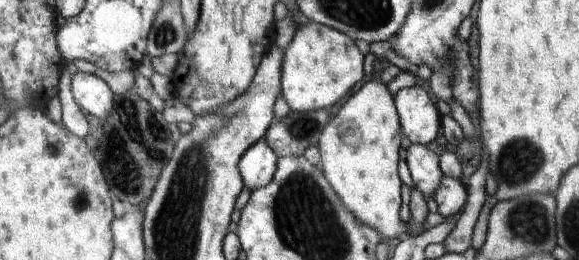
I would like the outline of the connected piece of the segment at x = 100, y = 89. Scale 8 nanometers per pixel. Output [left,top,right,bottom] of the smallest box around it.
[71,71,114,122]

